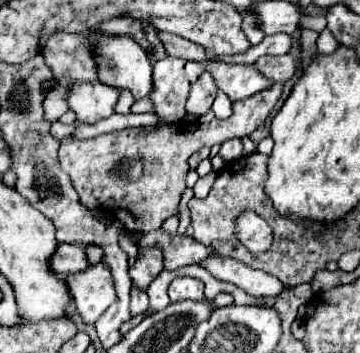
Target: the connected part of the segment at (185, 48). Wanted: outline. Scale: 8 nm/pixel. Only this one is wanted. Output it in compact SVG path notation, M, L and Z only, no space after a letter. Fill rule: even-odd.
M158 30L158 38L160 42L166 46L166 52L170 56L176 56L176 58L188 58L188 60L204 60L206 58L206 50L190 44L188 40L182 40L178 36L170 36L166 32L160 32Z

